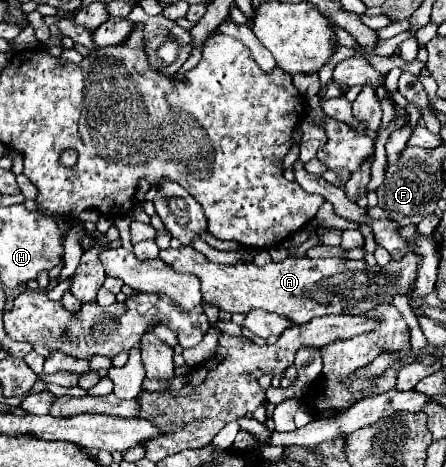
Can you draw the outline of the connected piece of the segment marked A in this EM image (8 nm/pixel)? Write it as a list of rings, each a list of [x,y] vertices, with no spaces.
[[[182,246],[178,250],[160,250],[158,256],[162,262],[170,264],[176,272],[186,272],[186,274],[194,274],[200,278],[202,282],[202,294],[204,294],[204,306],[218,306],[224,312],[250,312],[254,308],[264,310],[264,312],[274,312],[278,316],[286,316],[288,320],[292,320],[296,326],[310,322],[316,316],[328,316],[328,314],[342,314],[346,308],[374,308],[381,303],[391,303],[395,295],[412,293],[414,283],[417,278],[418,256],[412,252],[412,248],[408,246],[406,256],[402,258],[402,262],[390,262],[388,266],[366,266],[364,260],[340,260],[340,258],[318,258],[318,260],[310,260],[310,258],[286,258],[284,262],[270,262],[266,266],[256,266],[254,262],[238,262],[238,264],[214,264],[210,262],[204,254],[196,252],[192,246]]]

